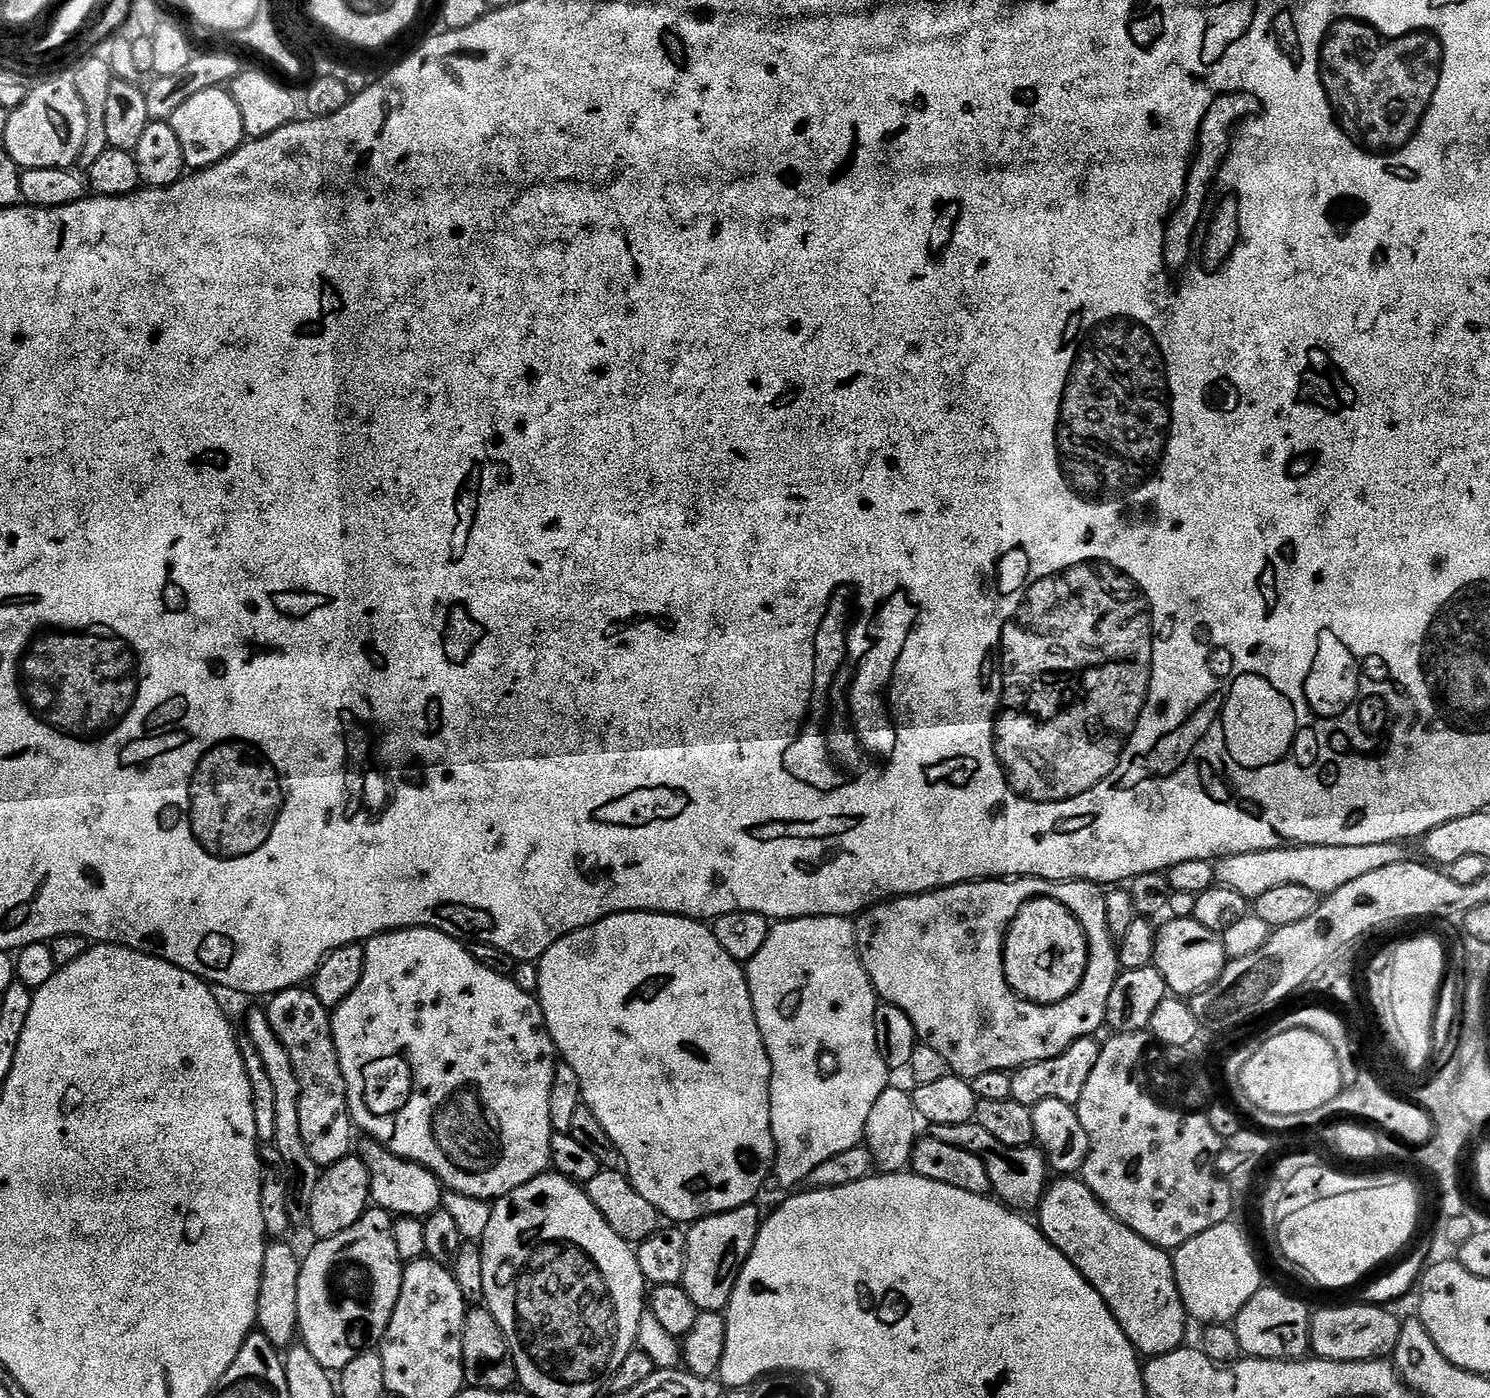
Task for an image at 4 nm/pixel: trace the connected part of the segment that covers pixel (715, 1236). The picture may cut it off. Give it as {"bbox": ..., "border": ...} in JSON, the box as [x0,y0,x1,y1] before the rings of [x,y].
{"bbox":[682,1203,762,1313],"border":[[[750,1203],[717,1216],[707,1216],[704,1220],[696,1221],[687,1229],[688,1253],[686,1254],[686,1270],[682,1287],[686,1290],[686,1294],[690,1294],[690,1298],[694,1298],[694,1306],[698,1306],[701,1312],[723,1313],[727,1309],[734,1286],[738,1282],[741,1270],[744,1269],[744,1263],[754,1250],[756,1235],[760,1232],[762,1212],[760,1216],[756,1207],[755,1203]]]}

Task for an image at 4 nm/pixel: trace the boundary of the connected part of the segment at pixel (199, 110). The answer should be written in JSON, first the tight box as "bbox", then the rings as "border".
{"bbox":[170,88,245,169],"border":[[[224,88],[202,90],[194,98],[186,98],[178,110],[174,110],[170,121],[178,142],[182,142],[182,154],[189,169],[208,168],[234,154],[245,143],[244,119],[234,102],[231,91]]]}

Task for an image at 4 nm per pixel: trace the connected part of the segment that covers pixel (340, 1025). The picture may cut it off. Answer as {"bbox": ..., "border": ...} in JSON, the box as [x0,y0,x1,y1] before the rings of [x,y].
{"bbox":[331,928,558,1202],"border":[[[397,928],[394,932],[383,932],[382,935],[373,936],[371,940],[367,941],[363,945],[363,949],[364,973],[362,974],[362,982],[358,982],[358,986],[354,986],[354,994],[350,994],[350,998],[346,998],[346,1002],[342,1002],[331,1013],[332,1037],[336,1043],[336,1053],[340,1059],[340,1069],[348,1087],[348,1111],[352,1114],[353,1125],[359,1131],[361,1128],[364,1131],[363,1135],[365,1137],[377,1140],[383,1148],[398,1154],[403,1160],[413,1160],[415,1164],[426,1166],[439,1178],[445,1189],[461,1192],[470,1198],[478,1198],[479,1200],[489,1202],[498,1201],[504,1196],[509,1196],[514,1190],[518,1190],[518,1186],[522,1186],[536,1176],[542,1175],[543,1172],[549,1171],[552,1163],[552,1138],[554,1135],[552,1123],[550,1122],[550,1090],[554,1082],[554,1074],[556,1073],[558,1053],[556,1045],[552,1043],[552,1036],[548,1032],[548,1027],[544,1025],[544,1015],[540,1009],[539,999],[533,994],[524,993],[520,990],[512,978],[502,974],[494,974],[494,970],[486,970],[486,966],[482,966],[482,962],[478,962],[473,958],[471,951],[457,937],[448,936],[445,932],[439,932],[433,928]]]}

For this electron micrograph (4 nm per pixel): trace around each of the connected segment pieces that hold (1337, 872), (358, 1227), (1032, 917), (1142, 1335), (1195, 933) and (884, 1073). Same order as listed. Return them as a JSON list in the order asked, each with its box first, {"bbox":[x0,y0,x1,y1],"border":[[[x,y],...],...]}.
[{"bbox":[1215,842,1410,902],"border":[[[1382,842],[1374,846],[1285,846],[1265,852],[1221,856],[1215,861],[1216,884],[1242,894],[1249,902],[1268,890],[1287,884],[1307,886],[1309,890],[1327,894],[1342,890],[1342,886],[1374,870],[1394,866],[1394,862],[1406,862],[1410,852],[1404,848],[1407,847],[1400,842]]]},{"bbox":[298,1206,406,1374],"border":[[[375,1206],[369,1207],[364,1217],[350,1230],[331,1236],[329,1240],[320,1240],[303,1257],[298,1278],[298,1336],[303,1347],[314,1354],[318,1366],[330,1374],[339,1374],[358,1354],[379,1349],[404,1282],[406,1264],[400,1259],[398,1245],[395,1242],[393,1228],[394,1217]]]},{"bbox":[1004,900,1088,1004],"border":[[[1053,900],[1026,902],[1004,938],[1004,976],[1017,996],[1031,1004],[1057,1004],[1082,982],[1088,965],[1088,939],[1074,914]]]},{"bbox":[1038,1178,1189,1357],"border":[[[1080,1178],[1053,1179],[1044,1199],[1040,1201],[1039,1216],[1038,1227],[1044,1237],[1084,1275],[1089,1286],[1103,1298],[1118,1326],[1141,1357],[1170,1354],[1185,1343],[1184,1331],[1187,1330],[1189,1321],[1186,1319],[1184,1303],[1176,1285],[1172,1256],[1165,1249],[1156,1248],[1120,1220],[1115,1220]]]},{"bbox":[1154,918,1226,998],"border":[[[1172,918],[1165,928],[1156,933],[1156,959],[1154,967],[1168,983],[1169,993],[1176,998],[1191,998],[1209,988],[1222,974],[1226,963],[1221,933],[1206,930],[1197,920]]]},{"bbox":[746,916,890,1190],"border":[[[811,916],[773,923],[769,927],[768,937],[766,943],[762,945],[762,950],[758,950],[758,954],[754,954],[754,958],[747,961],[746,975],[754,1006],[754,1018],[758,1018],[758,1030],[762,1034],[762,1042],[766,1046],[772,1067],[770,1122],[772,1137],[776,1143],[774,1180],[784,1188],[792,1188],[788,1190],[796,1190],[803,1185],[800,1184],[803,1180],[805,1183],[814,1174],[814,1170],[818,1170],[818,1166],[822,1166],[822,1162],[830,1162],[834,1154],[842,1154],[842,1150],[861,1147],[866,1130],[866,1118],[870,1118],[870,1110],[874,1110],[874,1102],[878,1102],[878,1098],[882,1098],[882,1094],[890,1086],[888,1080],[890,1069],[878,1050],[878,1038],[874,1034],[874,1014],[878,997],[860,961],[860,951],[856,945],[856,925],[847,916]]]}]

